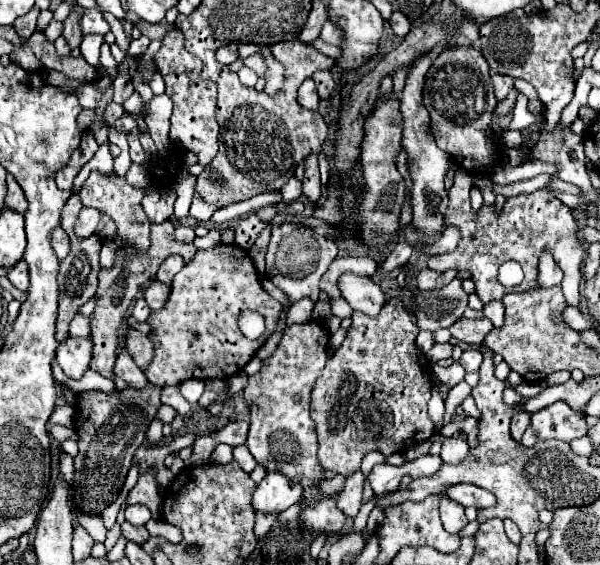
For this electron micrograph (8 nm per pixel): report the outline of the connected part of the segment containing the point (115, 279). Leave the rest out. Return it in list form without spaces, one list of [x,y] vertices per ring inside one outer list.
[[[171,221],[151,225],[151,247],[149,247],[147,253],[139,253],[135,247],[123,247],[121,239],[115,239],[117,251],[115,251],[113,267],[101,269],[99,275],[97,275],[97,279],[99,279],[99,287],[97,287],[97,293],[95,293],[97,307],[91,315],[91,335],[89,335],[89,339],[93,341],[91,369],[105,375],[107,379],[111,379],[113,365],[115,365],[115,359],[117,359],[117,337],[119,337],[121,321],[123,321],[125,313],[129,311],[129,305],[133,303],[141,285],[149,279],[153,279],[159,265],[169,255],[181,255],[185,261],[189,261],[197,253],[197,247],[193,243],[175,243],[173,241],[173,229],[175,227],[173,227]]]

